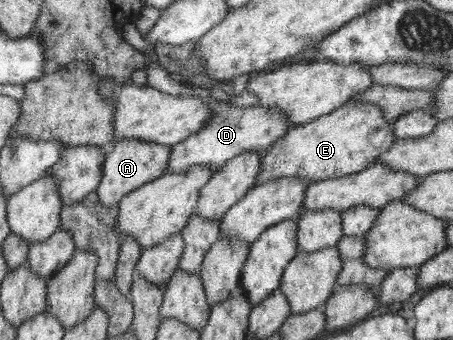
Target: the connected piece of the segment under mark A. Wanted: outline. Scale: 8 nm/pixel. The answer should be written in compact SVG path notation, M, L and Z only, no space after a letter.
M129 138L116 140L116 144L106 157L104 176L97 186L96 194L107 207L118 205L128 193L140 189L142 185L156 180L169 172L169 159L172 147L153 142Z

